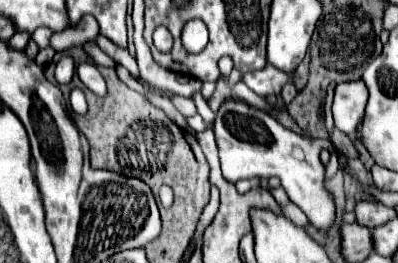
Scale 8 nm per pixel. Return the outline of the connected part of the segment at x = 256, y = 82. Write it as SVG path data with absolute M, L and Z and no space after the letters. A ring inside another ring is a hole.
M265 66L257 72L247 72L243 76L243 82L259 96L279 96L281 88L287 82L293 82L293 74L285 76L279 70L273 70L273 66Z

